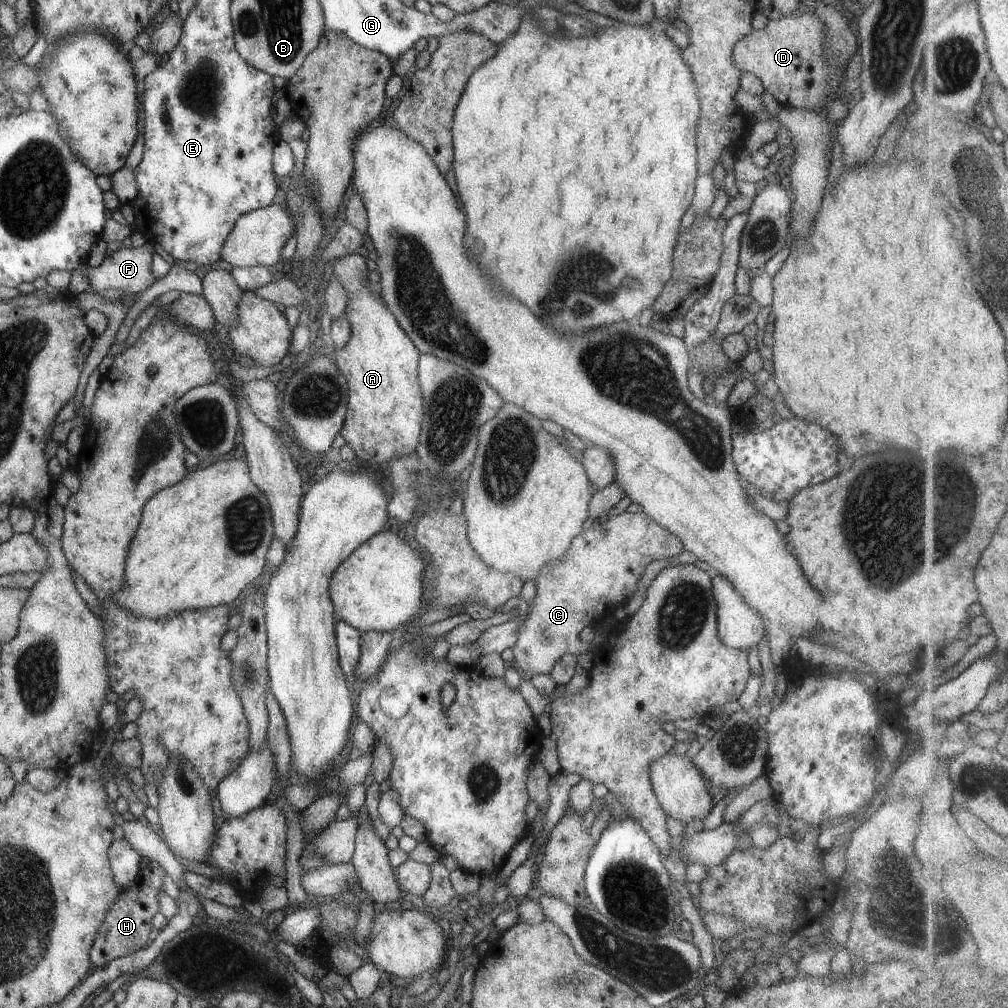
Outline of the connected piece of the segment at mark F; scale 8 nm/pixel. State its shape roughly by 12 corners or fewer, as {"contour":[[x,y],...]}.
{"contour":[[145,241],[105,255],[87,268],[87,293],[123,290],[153,283],[155,254]]}

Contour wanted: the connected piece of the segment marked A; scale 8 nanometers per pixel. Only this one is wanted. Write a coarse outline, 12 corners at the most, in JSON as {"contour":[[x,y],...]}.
{"contour":[[365,255],[332,260],[347,296],[339,435],[374,468],[415,451],[420,353]]}

